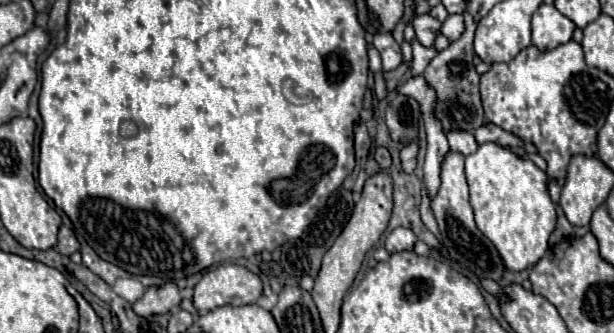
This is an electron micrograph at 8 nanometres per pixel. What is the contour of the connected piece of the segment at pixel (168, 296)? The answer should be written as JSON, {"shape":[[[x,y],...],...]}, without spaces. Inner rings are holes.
{"shape":[[[172,282],[164,286],[152,286],[146,290],[146,294],[132,306],[138,316],[154,316],[154,314],[166,314],[174,306],[180,304],[180,288]]]}

